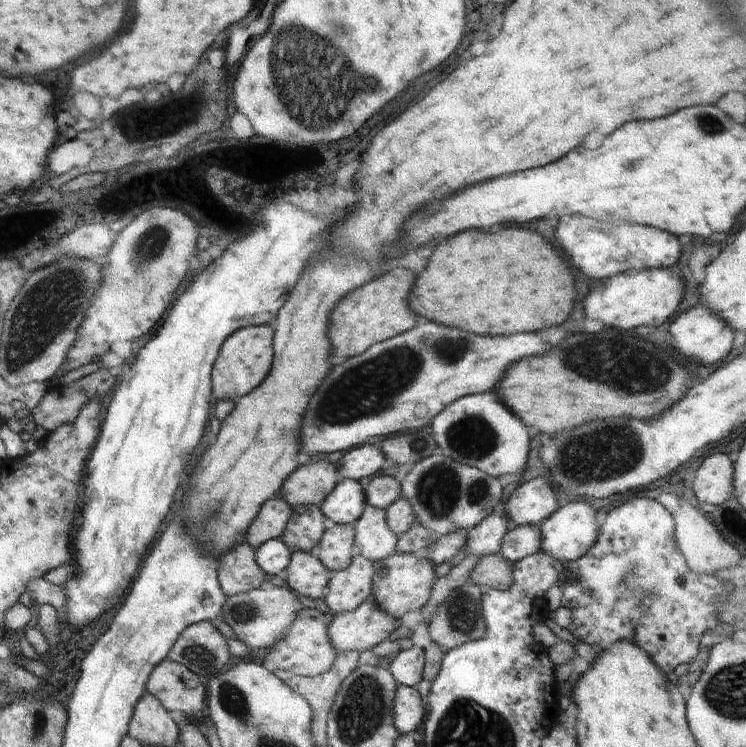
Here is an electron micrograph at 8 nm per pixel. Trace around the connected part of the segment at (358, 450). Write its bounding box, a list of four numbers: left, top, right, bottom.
[338,443,384,482]

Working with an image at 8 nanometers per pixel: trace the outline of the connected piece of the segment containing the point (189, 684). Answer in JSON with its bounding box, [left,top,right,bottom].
[146,658,207,716]

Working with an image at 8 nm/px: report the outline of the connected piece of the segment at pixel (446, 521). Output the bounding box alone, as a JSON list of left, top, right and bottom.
[400,454,504,538]

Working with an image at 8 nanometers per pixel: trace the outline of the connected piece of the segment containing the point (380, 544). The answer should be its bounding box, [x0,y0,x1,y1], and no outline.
[354,504,398,562]

